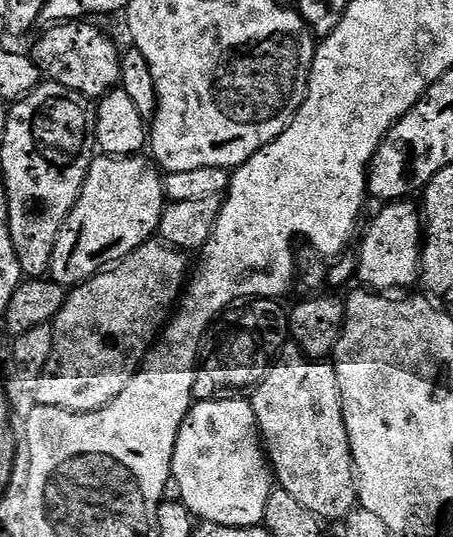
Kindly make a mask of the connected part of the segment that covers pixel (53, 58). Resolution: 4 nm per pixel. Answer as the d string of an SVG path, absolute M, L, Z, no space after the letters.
M64 21L62 25L53 25L42 30L44 33L29 49L40 74L46 80L56 81L69 91L77 91L82 97L102 99L119 85L121 75L120 46L115 46L95 23L81 21Z

